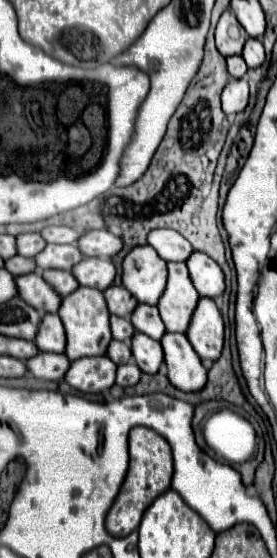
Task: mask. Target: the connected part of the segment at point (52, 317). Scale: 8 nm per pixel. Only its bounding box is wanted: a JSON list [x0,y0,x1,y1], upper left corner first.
[36,314,66,352]

